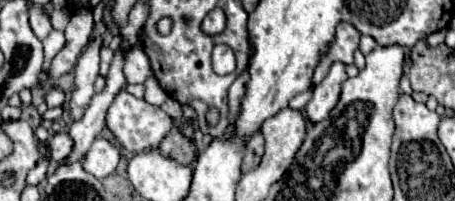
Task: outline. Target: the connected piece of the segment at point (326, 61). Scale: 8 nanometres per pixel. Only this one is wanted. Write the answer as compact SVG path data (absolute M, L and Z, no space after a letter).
M340 23L336 27L336 39L330 45L328 55L322 59L322 63L314 71L314 77L312 77L314 85L318 85L326 77L334 61L342 61L344 65L354 63L354 51L358 49L358 41L360 41L360 33L350 23Z

